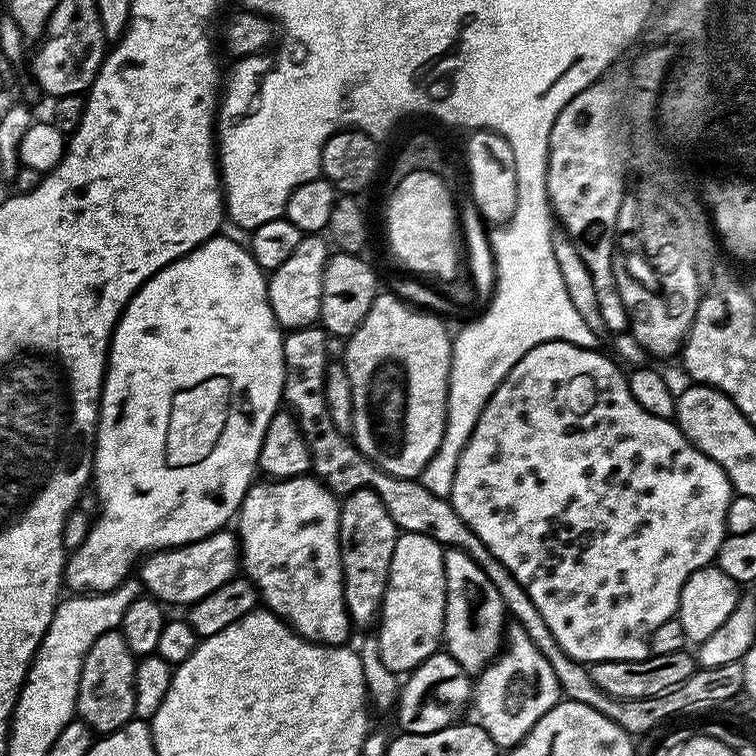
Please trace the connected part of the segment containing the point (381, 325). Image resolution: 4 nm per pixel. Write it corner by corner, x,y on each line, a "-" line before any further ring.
378,294
358,330
347,337
342,363
354,394
354,426
351,439
360,453
391,476
415,480
434,458
446,430
446,394
450,382
453,337
439,315
413,306
396,294

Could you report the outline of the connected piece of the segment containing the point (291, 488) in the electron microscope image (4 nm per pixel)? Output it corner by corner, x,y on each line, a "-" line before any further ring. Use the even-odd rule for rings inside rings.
312,474
285,480
264,478
261,481
261,484
259,481
249,488
240,504
240,511
234,517
234,528
240,541
243,575
256,585
263,607
293,628
299,636
316,644
347,645
348,631
353,631
354,625
348,617
344,597
340,557
341,501
335,492

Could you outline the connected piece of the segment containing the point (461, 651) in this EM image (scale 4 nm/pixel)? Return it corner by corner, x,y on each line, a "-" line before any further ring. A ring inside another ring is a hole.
447,549
444,553
446,570
446,614
444,615
443,647
449,656
469,674
479,674
495,661
501,651
506,631
506,609
494,582
462,550

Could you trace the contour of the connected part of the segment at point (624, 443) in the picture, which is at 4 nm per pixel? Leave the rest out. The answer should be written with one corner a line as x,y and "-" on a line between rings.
551,340
534,346
502,378
498,390
490,394
490,402
478,414
478,426
466,442
466,450
458,458
458,470
454,470
454,486
450,497
458,518
482,538
484,545
518,578
518,582
530,594
542,622
550,626
550,634
562,646
569,661
581,660
591,666
607,660
645,660
650,655
648,637
653,628
673,619
680,611
682,586
694,570
709,567
715,561
724,537
729,535
726,518
734,495
732,483
726,478
722,466
706,454
702,454
682,434
672,420
663,420
638,406
634,394
630,394
627,375
608,356
596,348
574,346
570,342

